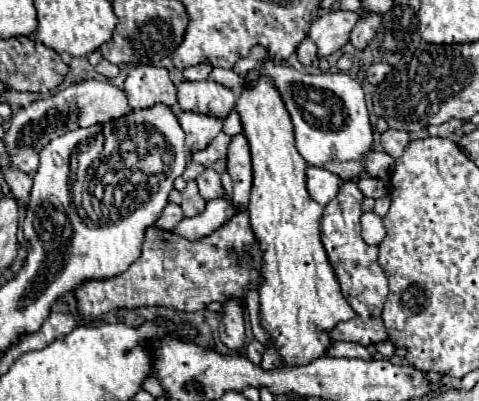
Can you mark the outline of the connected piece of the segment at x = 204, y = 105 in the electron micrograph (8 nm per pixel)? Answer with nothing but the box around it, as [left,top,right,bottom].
[178,80,236,116]

